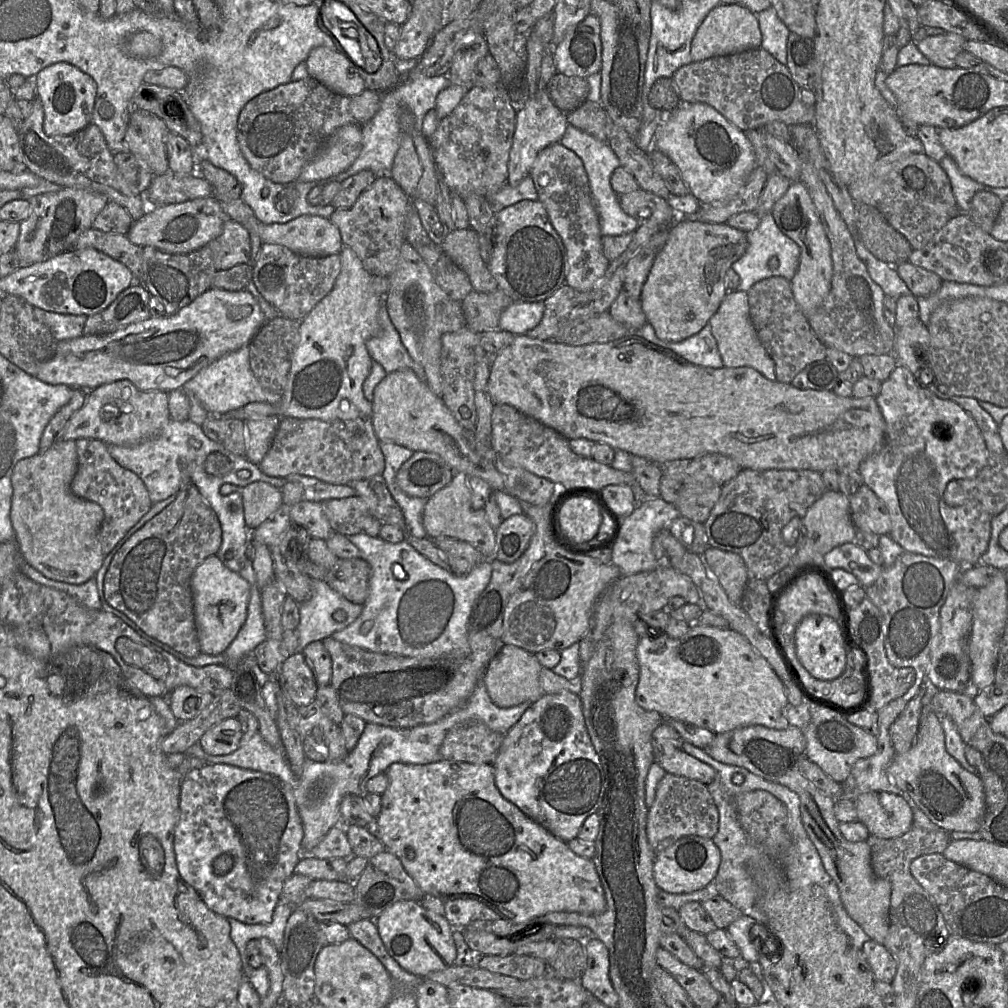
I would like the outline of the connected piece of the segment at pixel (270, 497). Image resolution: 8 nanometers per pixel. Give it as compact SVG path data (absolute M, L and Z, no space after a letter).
M253 482L242 490L245 524L254 530L282 505L281 490L266 482Z

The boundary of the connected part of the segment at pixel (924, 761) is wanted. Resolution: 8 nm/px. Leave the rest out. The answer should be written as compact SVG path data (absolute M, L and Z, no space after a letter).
M933 710L923 717L920 716L918 731L911 748L905 753L895 754L887 771L893 783L908 793L918 807L939 827L948 832L979 831L985 814L983 782L977 773L971 773L964 769L960 763L947 752L945 747L945 735L940 724L939 715Z

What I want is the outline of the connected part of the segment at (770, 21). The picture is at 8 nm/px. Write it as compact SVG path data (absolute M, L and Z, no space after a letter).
M772 5L758 13L757 18L762 33L761 48L787 66L787 40L791 31L779 18Z

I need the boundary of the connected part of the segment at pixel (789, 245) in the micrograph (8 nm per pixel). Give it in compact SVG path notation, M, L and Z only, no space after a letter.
M771 213L760 215L758 227L746 235L747 249L731 266L740 277L738 291L748 292L755 283L769 277L781 276L788 281L794 277L799 265L800 248L781 232Z

